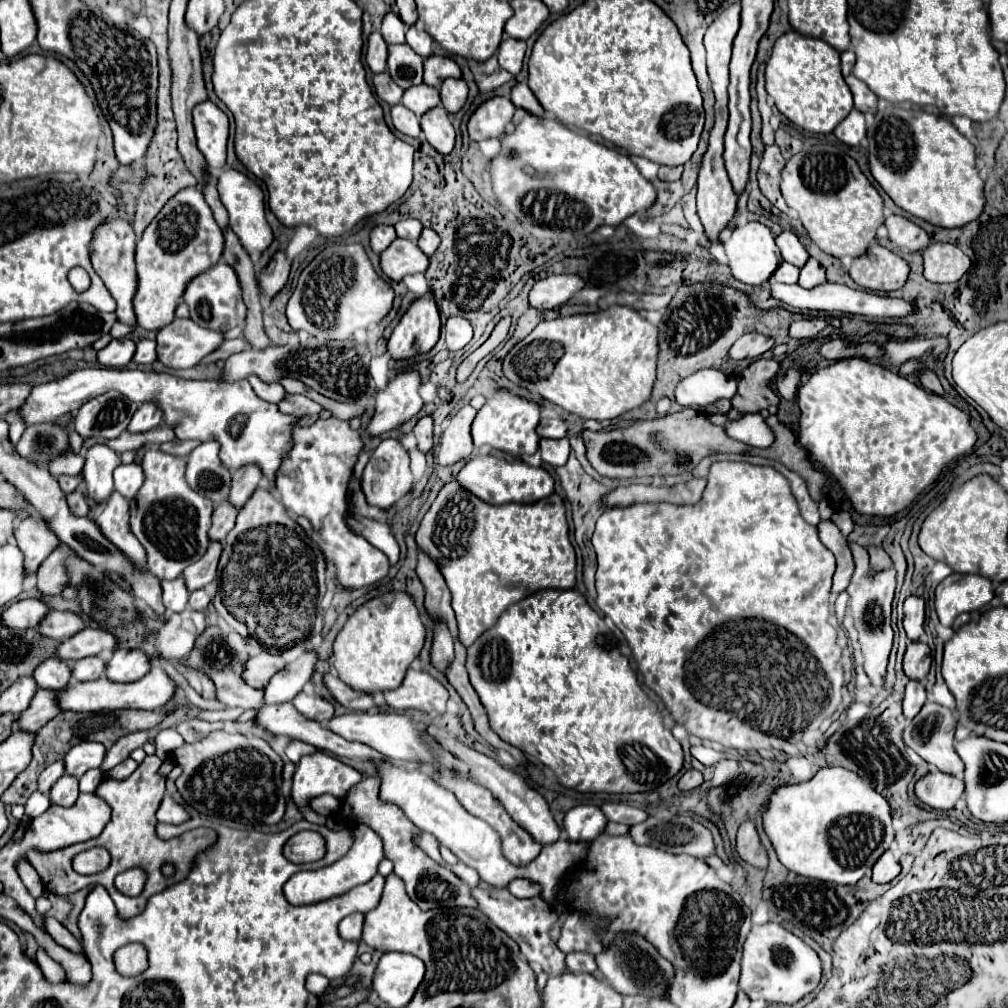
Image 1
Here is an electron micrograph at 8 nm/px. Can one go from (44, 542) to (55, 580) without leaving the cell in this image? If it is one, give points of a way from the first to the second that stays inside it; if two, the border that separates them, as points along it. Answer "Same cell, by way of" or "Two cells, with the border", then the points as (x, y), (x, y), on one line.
Two cells, with the border (36, 574), (44, 559), (56, 547), (59, 547), (59, 544)

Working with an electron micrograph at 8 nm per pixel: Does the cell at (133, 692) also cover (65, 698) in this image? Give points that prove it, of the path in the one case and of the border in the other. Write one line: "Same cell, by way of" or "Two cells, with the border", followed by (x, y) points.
Same cell, by way of (99, 688)

